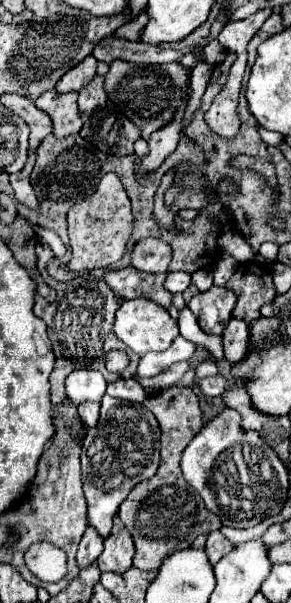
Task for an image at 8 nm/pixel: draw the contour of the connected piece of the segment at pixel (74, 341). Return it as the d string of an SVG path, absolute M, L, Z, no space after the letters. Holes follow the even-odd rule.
M77 276L75 280L69 282L55 282L51 280L51 288L57 292L57 300L53 304L45 302L43 298L33 304L33 312L37 318L45 320L49 340L53 344L53 354L55 354L55 368L49 376L51 382L51 402L53 406L61 404L65 398L65 378L69 372L77 368L95 368L99 370L107 382L115 382L119 378L133 378L137 372L139 356L115 336L113 332L113 322L115 322L115 312L121 306L121 298L105 284L105 280L97 280L91 276ZM111 348L121 348L129 352L131 364L127 366L125 372L107 372L103 364L103 356Z

